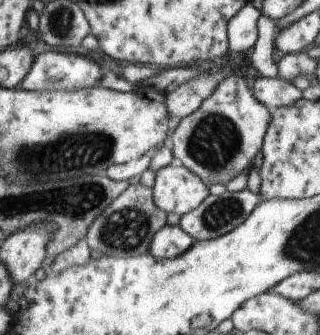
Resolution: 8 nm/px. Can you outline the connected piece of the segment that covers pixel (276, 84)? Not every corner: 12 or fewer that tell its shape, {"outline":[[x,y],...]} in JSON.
{"outline":[[280,76],[251,83],[254,97],[271,108],[292,106],[301,91]]}

